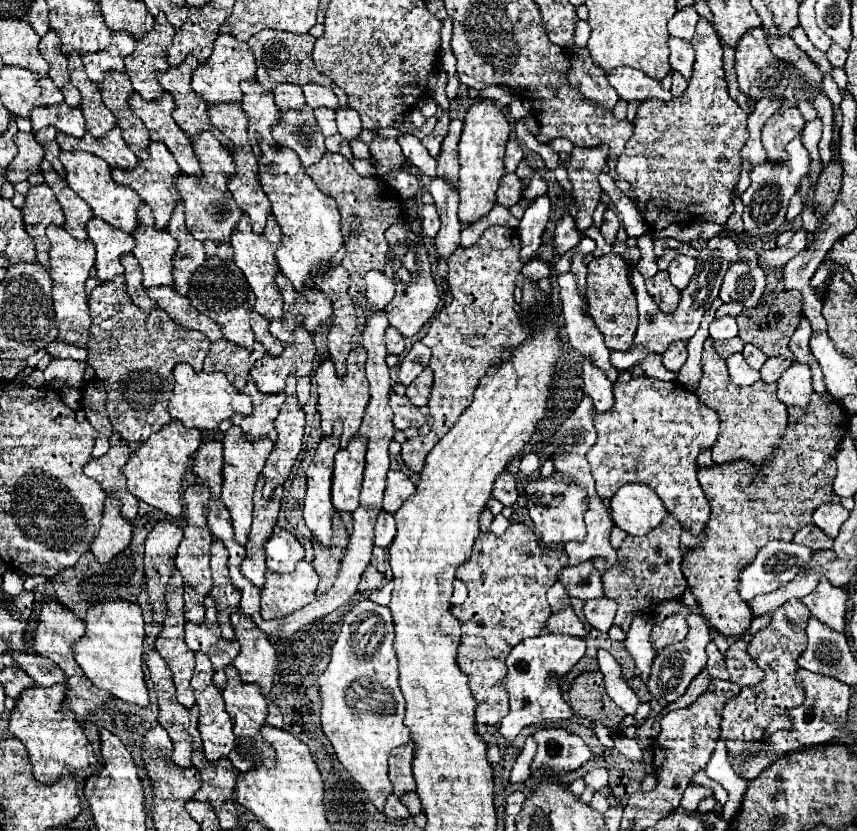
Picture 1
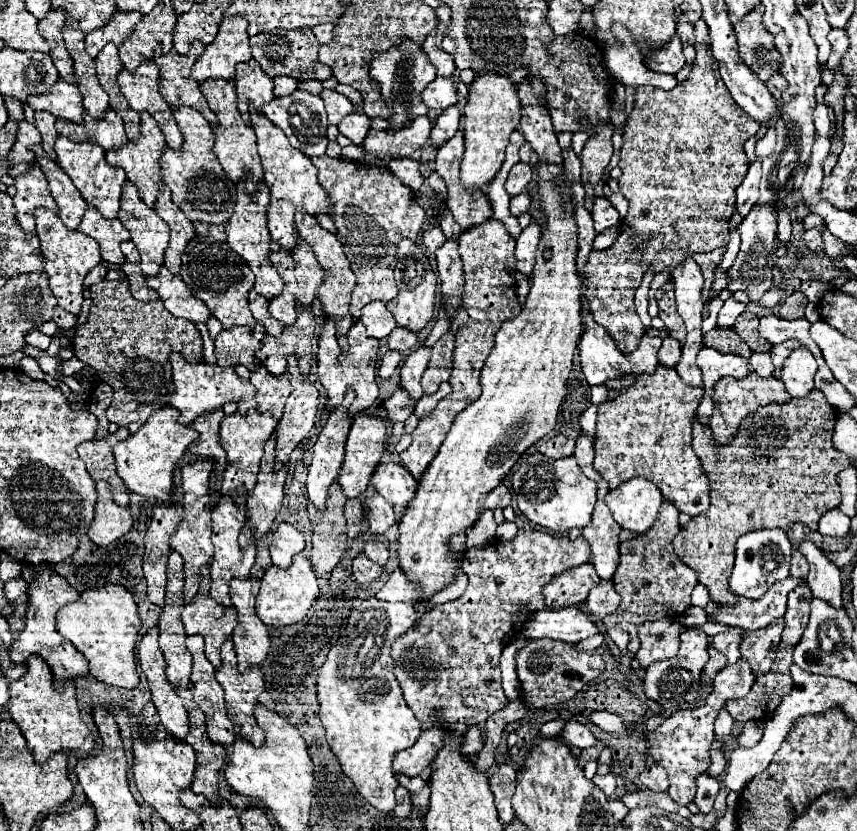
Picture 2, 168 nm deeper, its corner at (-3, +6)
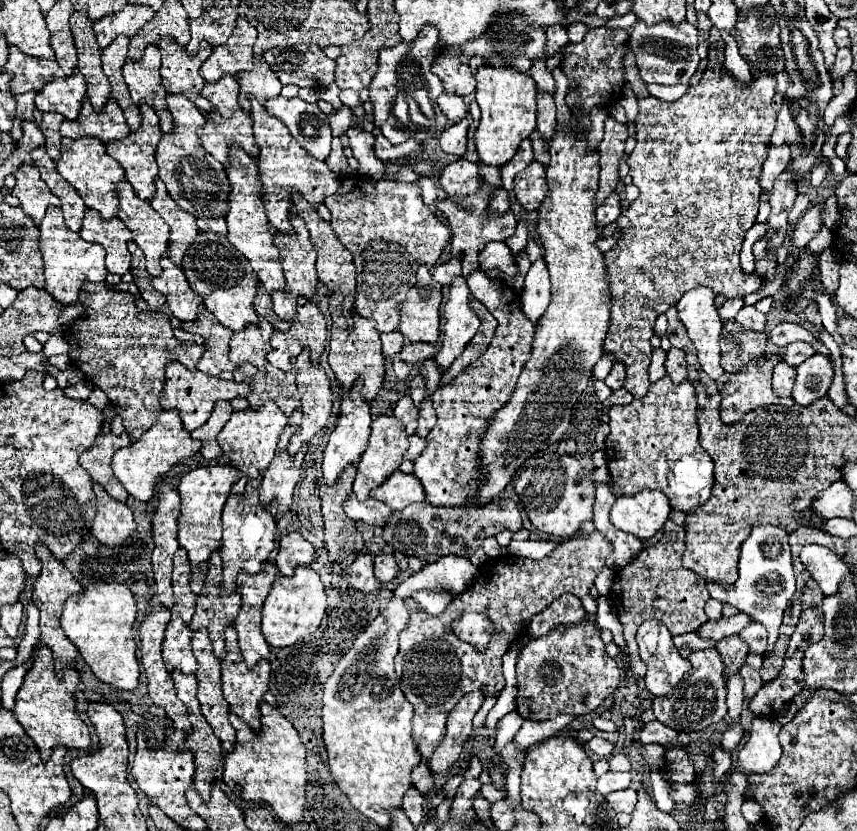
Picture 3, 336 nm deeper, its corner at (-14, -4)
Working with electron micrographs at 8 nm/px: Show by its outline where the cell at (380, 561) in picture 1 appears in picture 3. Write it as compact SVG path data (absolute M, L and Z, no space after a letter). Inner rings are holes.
M376 555L374 557L374 577L380 581L380 583L388 583L392 581L396 575L398 575L400 567L394 559L394 555Z

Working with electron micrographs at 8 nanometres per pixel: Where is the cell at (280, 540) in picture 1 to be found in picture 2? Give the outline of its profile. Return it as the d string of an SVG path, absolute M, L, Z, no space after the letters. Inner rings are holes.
M281 523L277 531L271 533L269 539L269 551L271 551L271 561L277 567L289 567L293 555L301 553L305 549L303 535L289 523Z

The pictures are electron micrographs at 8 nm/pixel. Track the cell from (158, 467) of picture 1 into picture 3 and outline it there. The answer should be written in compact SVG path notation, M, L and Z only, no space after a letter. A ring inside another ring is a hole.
M170 409L162 411L156 419L156 423L132 445L122 447L112 457L112 469L116 479L124 485L124 489L138 501L150 501L154 495L154 487L162 481L164 473L168 473L178 461L196 455L200 449L200 441L192 439L190 433L184 429L180 415Z

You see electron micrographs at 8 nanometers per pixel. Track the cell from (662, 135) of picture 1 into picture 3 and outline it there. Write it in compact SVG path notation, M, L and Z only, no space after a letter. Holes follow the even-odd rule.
M712 27L710 31L710 53L708 53L708 67L700 79L698 85L692 85L686 95L674 103L666 103L660 101L656 97L646 97L646 99L638 99L638 115L634 119L636 125L636 149L634 153L628 157L628 167L630 167L630 177L634 181L634 185L640 189L640 197L636 201L632 201L630 209L624 211L610 227L602 229L602 235L614 235L616 229L620 233L618 243L604 253L604 261L606 261L606 271L608 271L608 281L612 287L612 319L610 319L610 329L606 333L604 339L604 351L610 351L610 355L614 355L614 363L622 363L626 367L626 379L624 379L624 389L628 393L634 395L634 399L642 399L648 393L648 365L650 365L650 355L652 355L652 347L650 347L650 337L654 335L654 323L656 317L666 313L670 307L674 307L678 303L678 299L700 285L706 285L714 291L714 295L724 295L726 299L734 299L734 297L746 297L750 293L754 293L760 285L762 279L760 275L746 275L740 269L740 249L742 249L742 241L746 231L756 223L756 215L758 215L758 197L760 197L760 173L762 173L762 163L766 161L766 151L770 147L770 135L776 127L777 113L772 109L772 97L776 93L776 79L774 75L770 77L758 77L754 79L748 87L744 83L738 83L736 79L730 79L730 75L726 73L724 63L724 41L722 35L718 35L718 29Z

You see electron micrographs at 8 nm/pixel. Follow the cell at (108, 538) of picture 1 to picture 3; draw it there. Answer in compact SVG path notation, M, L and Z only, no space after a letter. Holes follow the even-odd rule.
M94 483L92 489L96 493L96 517L92 523L92 535L108 547L118 547L136 529L132 511L126 503L112 499L102 485Z

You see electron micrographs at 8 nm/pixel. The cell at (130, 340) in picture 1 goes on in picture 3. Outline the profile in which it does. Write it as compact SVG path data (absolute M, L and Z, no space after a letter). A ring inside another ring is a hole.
M84 283L78 301L86 307L84 315L62 329L70 345L68 357L76 369L90 377L88 383L98 385L120 407L124 429L136 441L162 411L158 401L164 387L164 367L170 361L180 361L184 367L196 369L202 345L176 339L168 315L140 311L130 293L108 289L106 283Z

